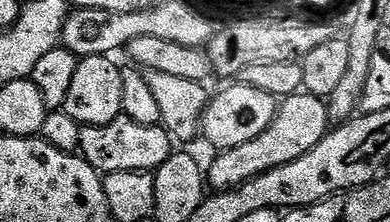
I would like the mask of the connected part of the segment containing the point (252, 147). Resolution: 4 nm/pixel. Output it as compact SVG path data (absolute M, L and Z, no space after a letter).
M305 91L291 93L279 104L278 116L256 139L240 143L240 147L223 149L208 165L208 181L215 190L225 191L244 184L248 179L269 169L279 169L284 163L292 163L300 155L308 155L320 139L324 139L331 128L330 111L327 102L321 97Z

